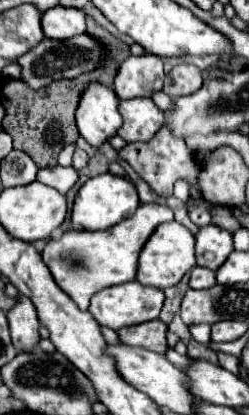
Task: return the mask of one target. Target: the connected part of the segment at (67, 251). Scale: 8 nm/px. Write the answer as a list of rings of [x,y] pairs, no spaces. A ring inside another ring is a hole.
[[[139,204],[137,212],[119,222],[117,226],[103,230],[103,232],[87,232],[87,230],[69,230],[59,238],[51,238],[43,250],[43,262],[53,274],[57,286],[69,296],[75,298],[79,310],[89,308],[89,300],[95,292],[117,286],[123,282],[131,282],[137,276],[137,260],[139,252],[143,250],[147,238],[153,230],[173,220],[173,210],[163,204]]]

